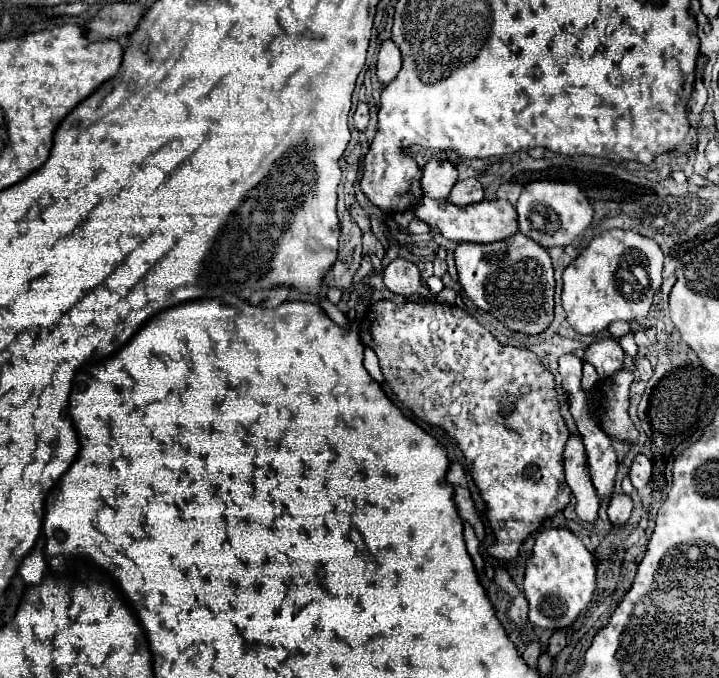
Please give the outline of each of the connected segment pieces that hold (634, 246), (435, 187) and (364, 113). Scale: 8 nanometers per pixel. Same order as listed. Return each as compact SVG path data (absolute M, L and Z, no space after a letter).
M631 230L601 232L563 272L561 300L569 324L579 334L599 334L611 322L649 316L655 292L661 288L661 270L663 252L655 240Z
M433 158L423 166L423 176L421 176L423 196L445 200L455 182L457 182L457 170L453 164Z
M357 106L353 120L355 120L357 130L365 130L367 124L369 124L369 108L367 106Z

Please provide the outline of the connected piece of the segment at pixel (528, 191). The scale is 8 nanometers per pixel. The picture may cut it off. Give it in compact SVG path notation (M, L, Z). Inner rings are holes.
M531 182L523 188L515 210L519 216L519 232L547 250L569 246L593 220L593 208L587 196L571 182Z

